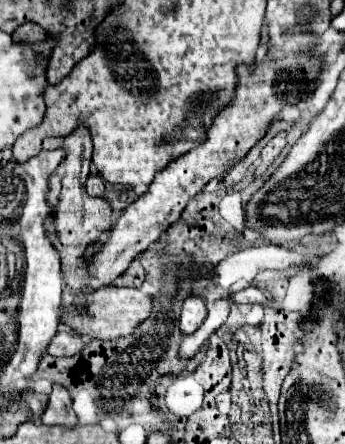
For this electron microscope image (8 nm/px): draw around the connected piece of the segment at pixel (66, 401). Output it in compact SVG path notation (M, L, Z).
M54 385L50 393L48 407L42 415L44 425L62 425L62 427L74 427L78 425L76 413L72 411L72 399L70 393L62 385Z

